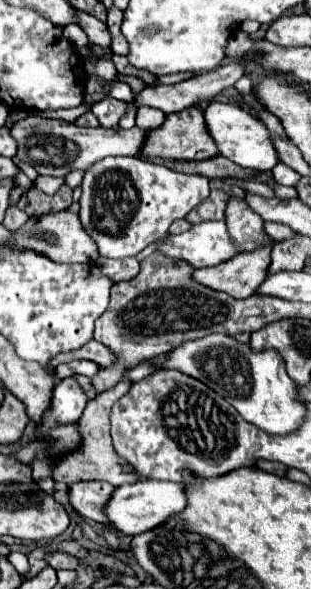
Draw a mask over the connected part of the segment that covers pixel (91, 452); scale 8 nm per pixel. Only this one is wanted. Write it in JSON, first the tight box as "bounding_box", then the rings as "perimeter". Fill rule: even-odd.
{"bounding_box":[55,380,133,486],"perimeter":[[[121,380],[117,386],[101,392],[97,398],[89,400],[79,424],[79,432],[81,432],[81,448],[69,456],[63,456],[61,460],[55,462],[55,482],[65,482],[65,484],[75,484],[75,482],[89,482],[89,480],[105,480],[109,484],[123,486],[123,484],[131,484],[133,482],[133,466],[123,460],[121,456],[117,456],[117,452],[113,450],[111,444],[111,436],[109,436],[109,412],[113,402],[117,402],[121,396],[125,396],[125,392],[131,388],[131,380]]]}

